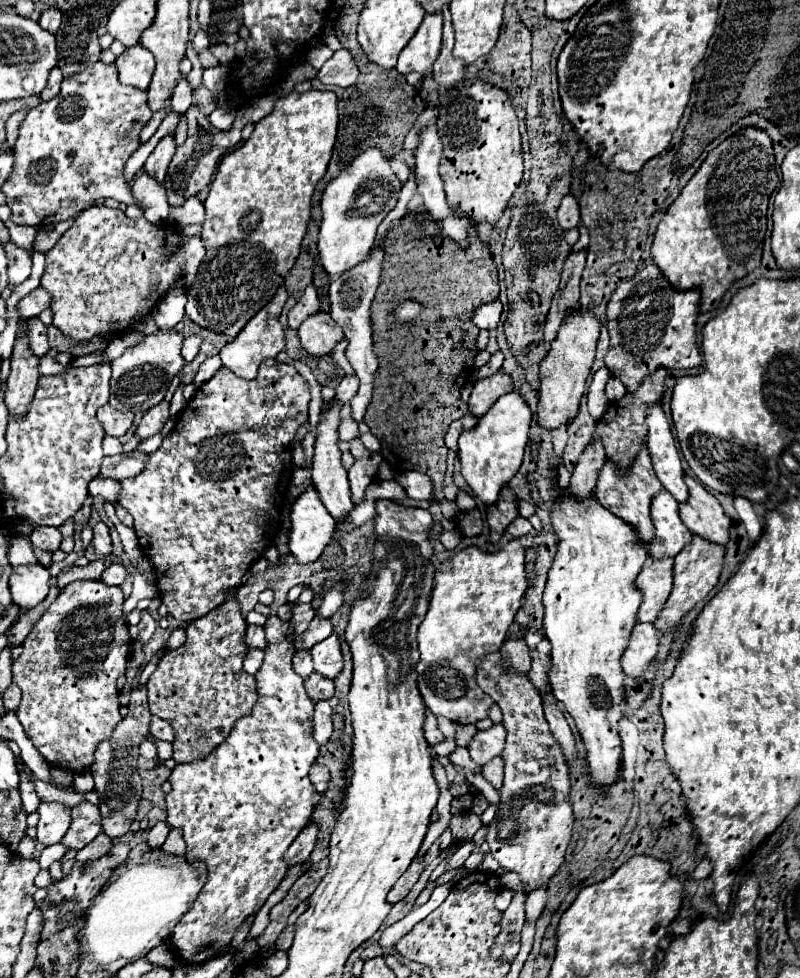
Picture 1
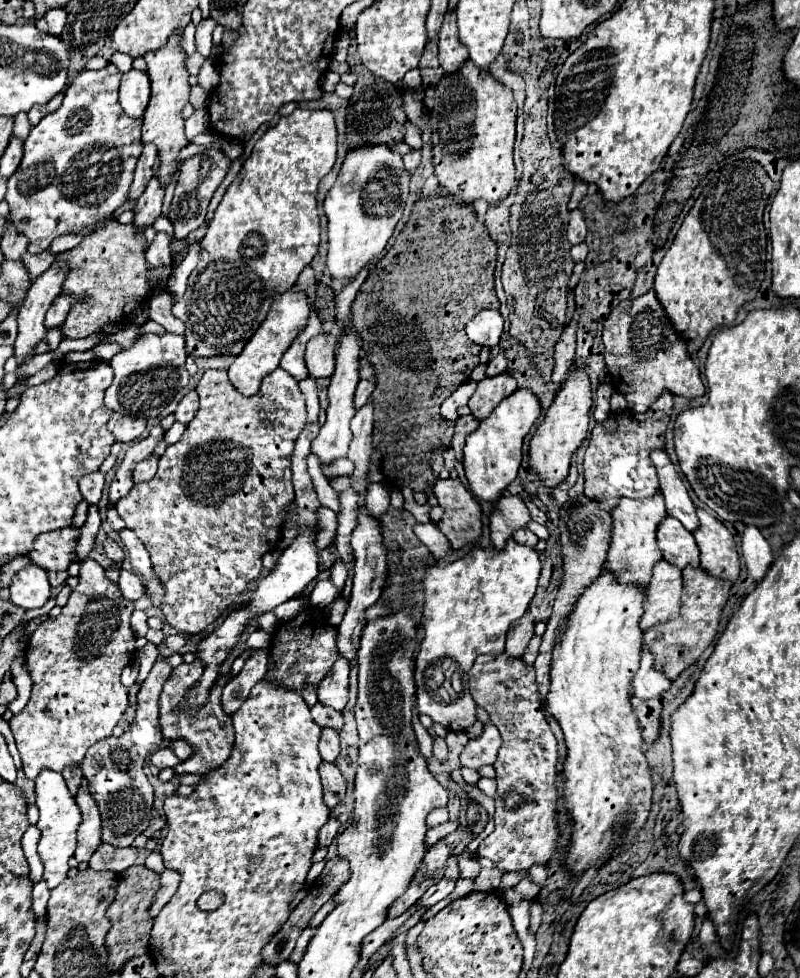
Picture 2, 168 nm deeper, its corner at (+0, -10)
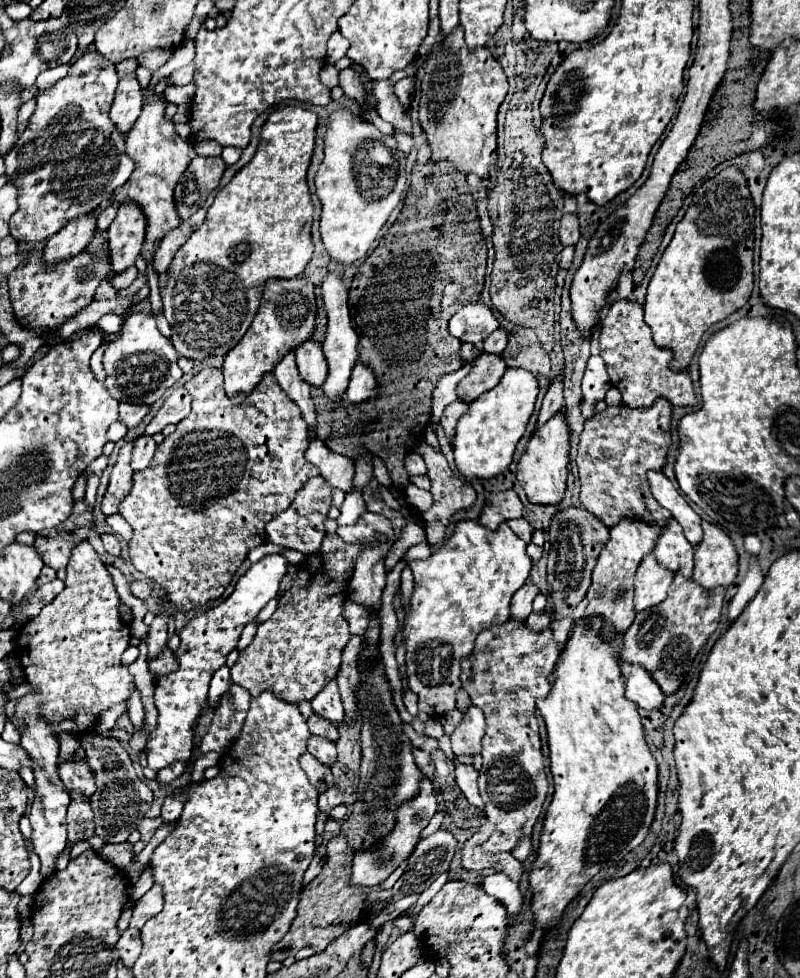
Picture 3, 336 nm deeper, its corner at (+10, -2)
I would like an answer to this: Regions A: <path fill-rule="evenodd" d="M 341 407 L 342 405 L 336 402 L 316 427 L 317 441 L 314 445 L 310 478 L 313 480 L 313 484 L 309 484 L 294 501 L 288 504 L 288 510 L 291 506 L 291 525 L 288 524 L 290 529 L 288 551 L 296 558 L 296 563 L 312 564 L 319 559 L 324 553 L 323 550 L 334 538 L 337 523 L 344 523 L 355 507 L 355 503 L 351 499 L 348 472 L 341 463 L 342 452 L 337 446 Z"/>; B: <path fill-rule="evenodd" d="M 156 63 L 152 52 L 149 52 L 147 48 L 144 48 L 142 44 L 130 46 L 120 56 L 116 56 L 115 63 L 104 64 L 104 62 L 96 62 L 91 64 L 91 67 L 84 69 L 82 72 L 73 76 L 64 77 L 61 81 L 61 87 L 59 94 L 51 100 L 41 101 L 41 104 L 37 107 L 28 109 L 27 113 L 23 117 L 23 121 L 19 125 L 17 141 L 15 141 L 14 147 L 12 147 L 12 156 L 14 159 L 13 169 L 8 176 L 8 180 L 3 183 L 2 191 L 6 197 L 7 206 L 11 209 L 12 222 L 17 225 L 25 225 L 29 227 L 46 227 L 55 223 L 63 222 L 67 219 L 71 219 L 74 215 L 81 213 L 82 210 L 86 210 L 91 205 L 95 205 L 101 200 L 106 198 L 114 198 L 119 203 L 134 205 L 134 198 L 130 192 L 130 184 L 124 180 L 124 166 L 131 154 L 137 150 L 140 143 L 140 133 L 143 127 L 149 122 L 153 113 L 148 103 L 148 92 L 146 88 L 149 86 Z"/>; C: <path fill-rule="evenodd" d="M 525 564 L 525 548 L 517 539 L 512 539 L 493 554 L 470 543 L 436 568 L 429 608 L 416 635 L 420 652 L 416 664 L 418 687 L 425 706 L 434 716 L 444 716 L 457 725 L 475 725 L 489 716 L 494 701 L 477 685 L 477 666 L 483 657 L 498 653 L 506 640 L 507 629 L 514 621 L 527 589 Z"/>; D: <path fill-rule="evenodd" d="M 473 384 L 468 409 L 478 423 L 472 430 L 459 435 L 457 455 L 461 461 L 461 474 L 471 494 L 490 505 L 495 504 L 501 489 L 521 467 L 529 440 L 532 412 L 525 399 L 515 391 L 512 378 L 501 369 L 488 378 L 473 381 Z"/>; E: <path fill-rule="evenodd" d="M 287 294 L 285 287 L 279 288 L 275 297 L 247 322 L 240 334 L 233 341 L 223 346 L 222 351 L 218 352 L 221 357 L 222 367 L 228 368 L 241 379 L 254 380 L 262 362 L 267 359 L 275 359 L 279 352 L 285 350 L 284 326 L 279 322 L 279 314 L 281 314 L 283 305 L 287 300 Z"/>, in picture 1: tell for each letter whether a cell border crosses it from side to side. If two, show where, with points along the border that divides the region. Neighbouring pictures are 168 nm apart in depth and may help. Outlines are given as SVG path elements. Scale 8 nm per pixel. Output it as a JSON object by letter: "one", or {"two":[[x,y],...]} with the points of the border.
{"A":{"two":[[313,483],[322,505],[337,522]]},"B":{"two":[[115,63],[114,66],[120,83],[145,90]]},"C":"one","D":{"two":[[514,391],[503,393],[478,419]]},"E":"one"}

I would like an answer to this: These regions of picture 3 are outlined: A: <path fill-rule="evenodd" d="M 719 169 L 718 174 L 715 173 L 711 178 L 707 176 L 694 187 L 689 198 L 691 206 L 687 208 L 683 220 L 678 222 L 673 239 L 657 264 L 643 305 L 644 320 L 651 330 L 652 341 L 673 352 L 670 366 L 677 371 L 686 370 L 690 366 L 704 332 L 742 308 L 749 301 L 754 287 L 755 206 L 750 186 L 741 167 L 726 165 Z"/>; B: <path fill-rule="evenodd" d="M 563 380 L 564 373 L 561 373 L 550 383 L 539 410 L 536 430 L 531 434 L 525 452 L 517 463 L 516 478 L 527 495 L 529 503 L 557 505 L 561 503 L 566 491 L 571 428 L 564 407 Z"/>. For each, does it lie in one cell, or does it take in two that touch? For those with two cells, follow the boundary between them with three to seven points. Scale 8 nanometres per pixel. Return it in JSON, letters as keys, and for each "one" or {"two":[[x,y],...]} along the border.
{"A":"one","B":{"two":[[564,410],[556,411],[546,421],[536,427]]}}

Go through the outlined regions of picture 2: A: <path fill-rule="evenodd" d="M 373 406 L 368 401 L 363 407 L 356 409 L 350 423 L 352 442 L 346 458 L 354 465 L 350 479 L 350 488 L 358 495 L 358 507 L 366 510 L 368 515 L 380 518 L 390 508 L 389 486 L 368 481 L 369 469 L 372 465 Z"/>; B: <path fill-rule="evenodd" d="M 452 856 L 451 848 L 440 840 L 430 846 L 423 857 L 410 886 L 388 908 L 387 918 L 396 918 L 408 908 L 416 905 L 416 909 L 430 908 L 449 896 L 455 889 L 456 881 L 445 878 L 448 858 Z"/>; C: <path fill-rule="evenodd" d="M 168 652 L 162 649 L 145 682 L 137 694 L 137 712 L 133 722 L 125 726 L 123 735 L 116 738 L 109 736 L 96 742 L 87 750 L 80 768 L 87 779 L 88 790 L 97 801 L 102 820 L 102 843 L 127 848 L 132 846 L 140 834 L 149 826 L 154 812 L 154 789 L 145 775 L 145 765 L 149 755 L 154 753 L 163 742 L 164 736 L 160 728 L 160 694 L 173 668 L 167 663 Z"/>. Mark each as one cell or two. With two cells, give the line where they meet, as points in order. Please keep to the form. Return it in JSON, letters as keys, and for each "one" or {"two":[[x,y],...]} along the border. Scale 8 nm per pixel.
{"A":{"two":[[370,483],[365,494],[365,506],[370,514]]},"B":{"two":[[444,877],[433,883],[420,896],[416,904]]},"C":"one"}

